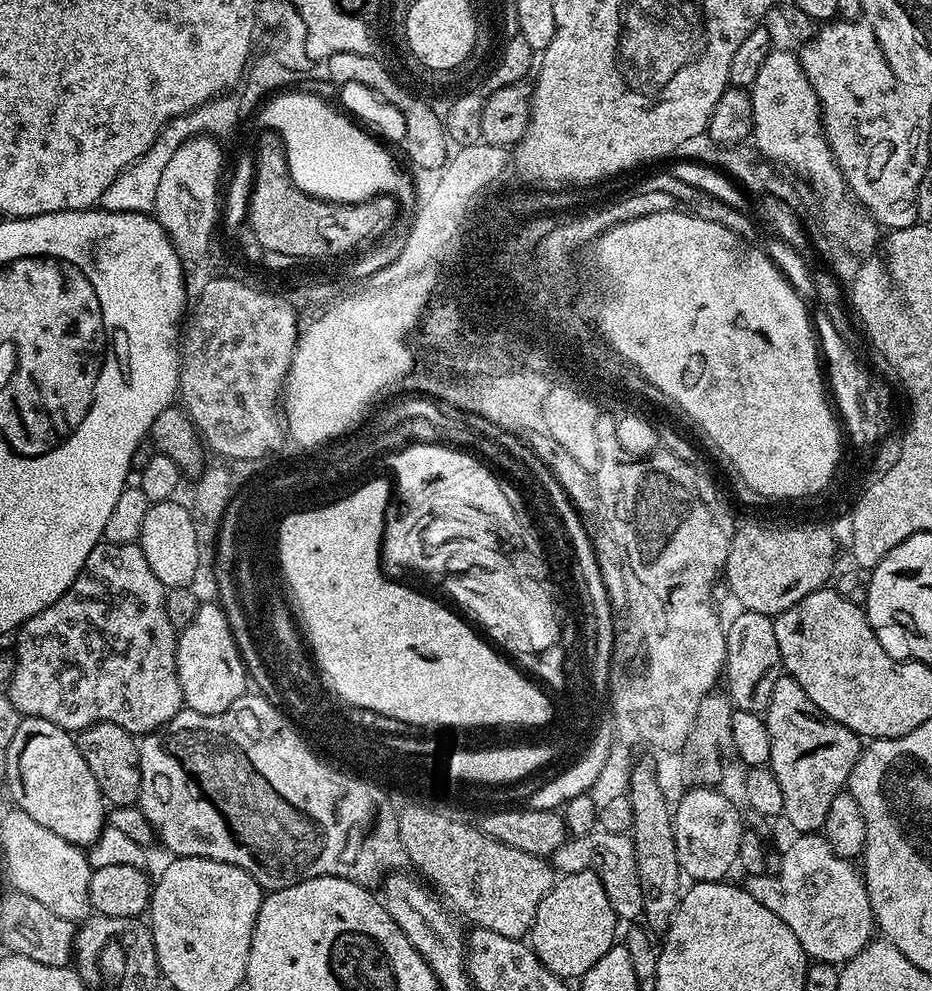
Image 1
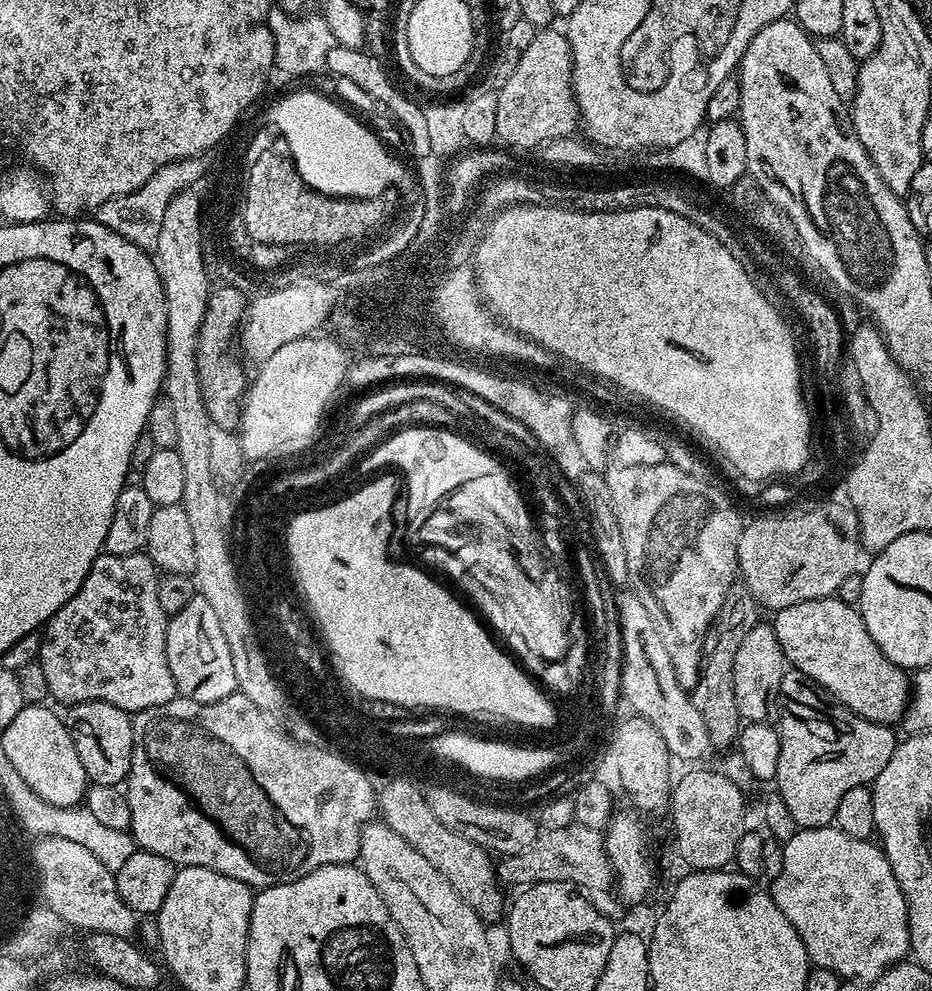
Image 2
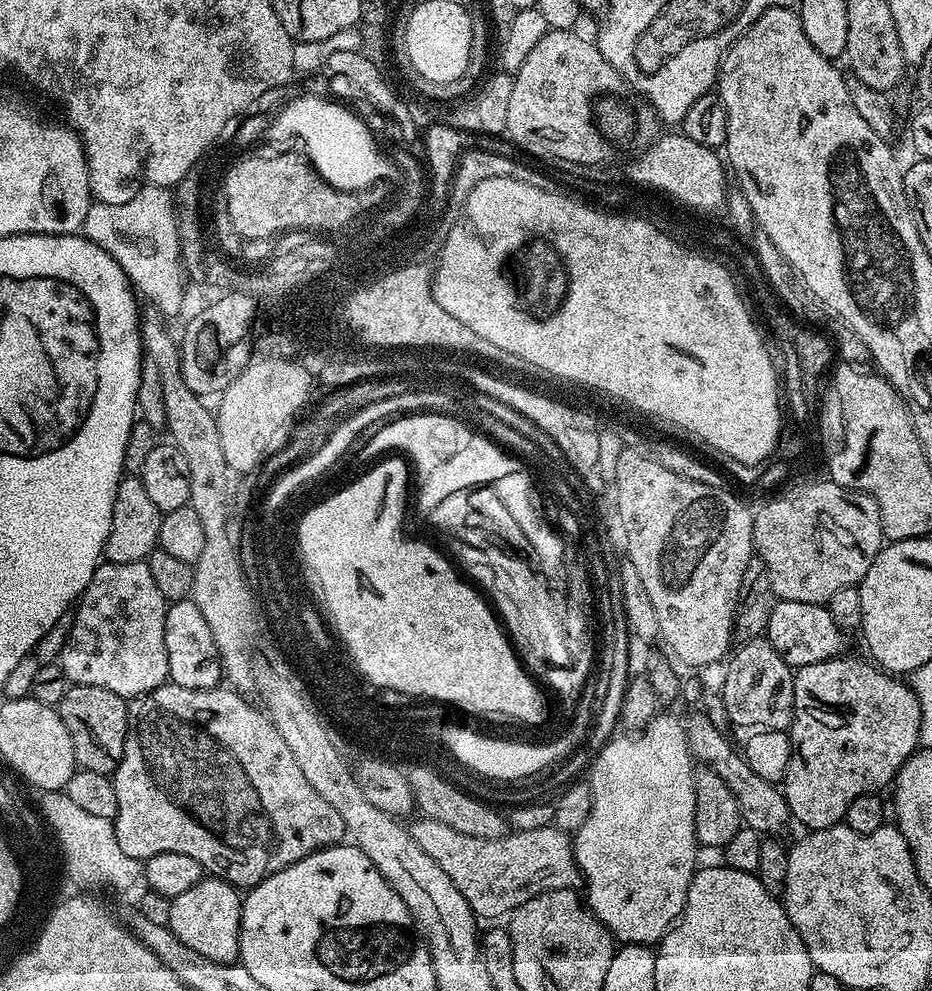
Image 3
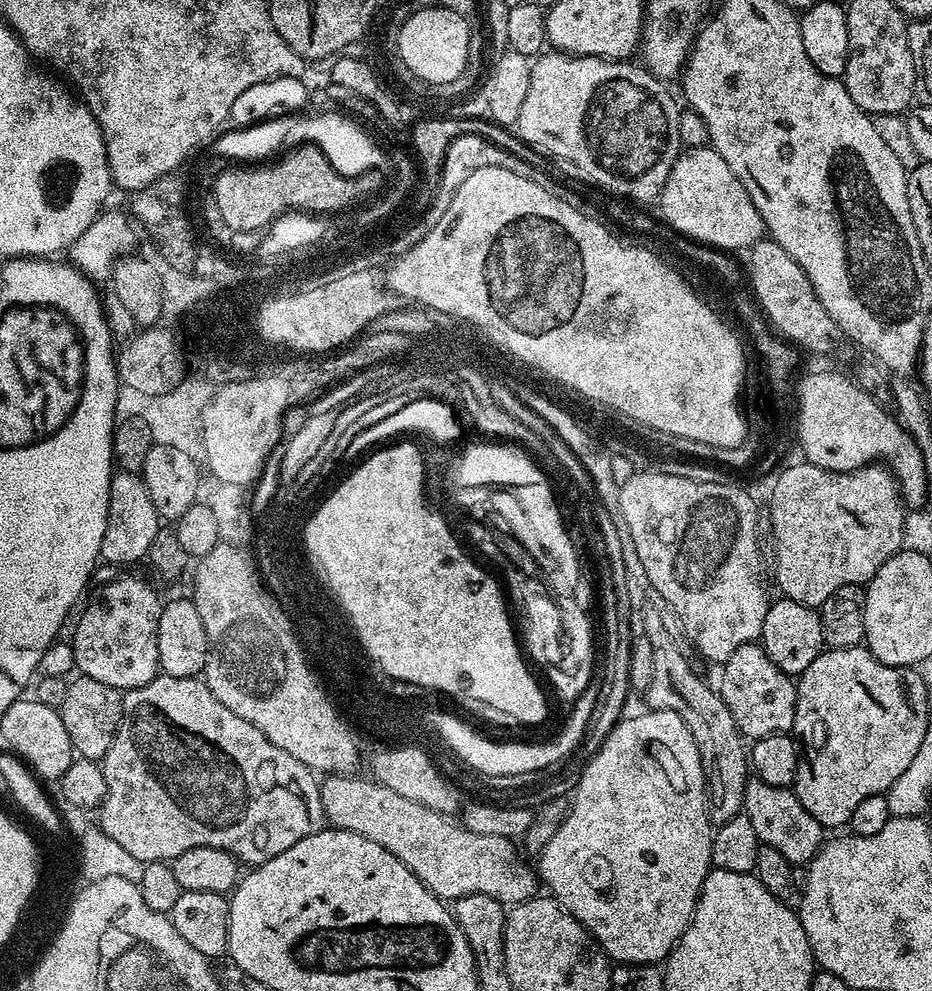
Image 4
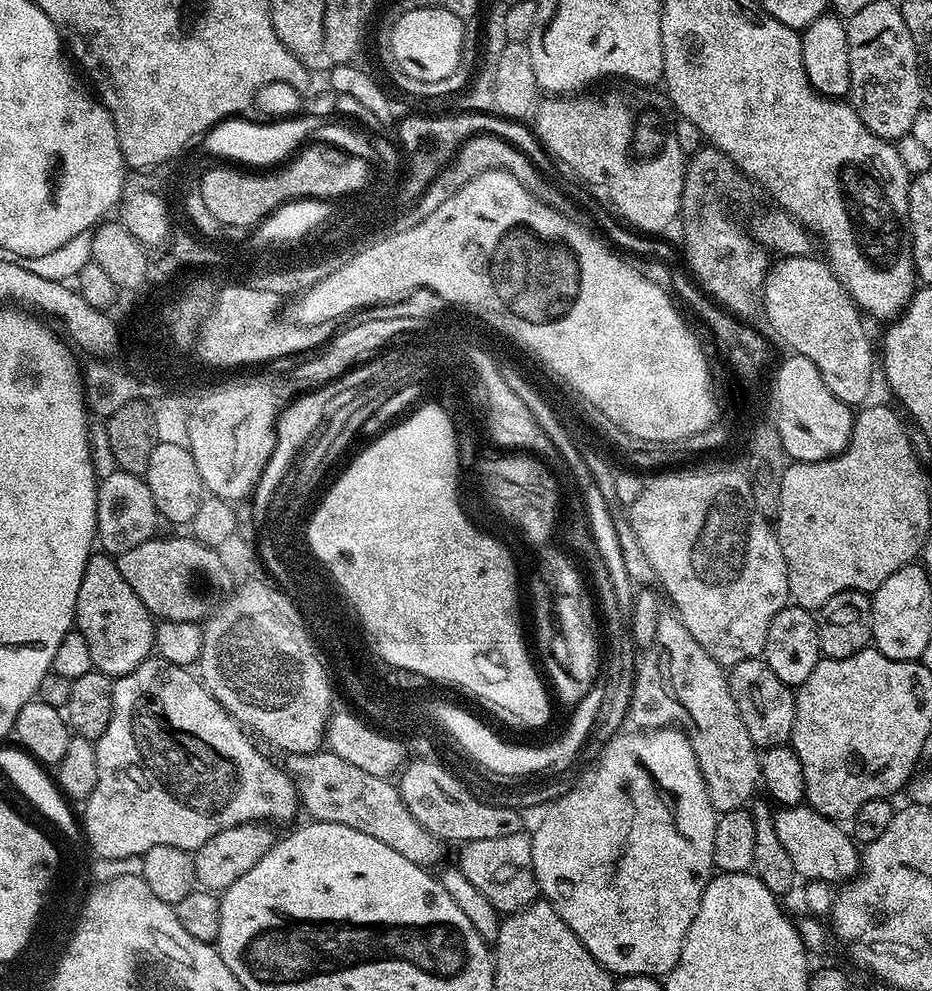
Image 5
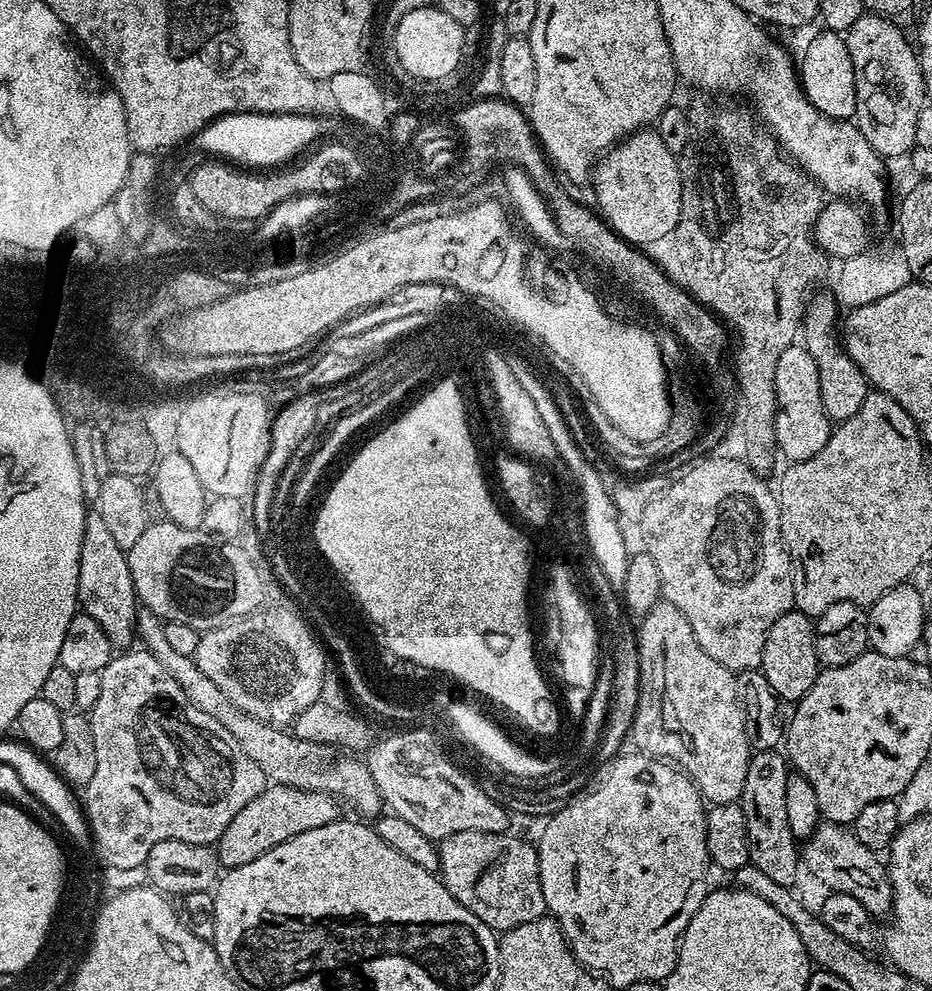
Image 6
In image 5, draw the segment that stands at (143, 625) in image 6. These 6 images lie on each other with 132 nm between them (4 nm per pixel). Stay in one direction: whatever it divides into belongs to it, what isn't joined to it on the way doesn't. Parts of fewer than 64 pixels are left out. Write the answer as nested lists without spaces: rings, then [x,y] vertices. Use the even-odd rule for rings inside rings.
[[[327,750],[294,752],[287,760],[286,771],[296,787],[300,808],[308,811],[313,821],[350,826],[362,834],[370,834],[370,838],[386,842],[390,850],[398,850],[402,858],[410,858],[410,862],[421,868],[431,869],[432,864],[441,863],[440,855],[445,845],[425,830],[414,814],[410,814],[406,802],[402,802],[399,787],[391,779],[366,774],[366,770],[358,770],[358,766],[342,762],[338,754]]]

